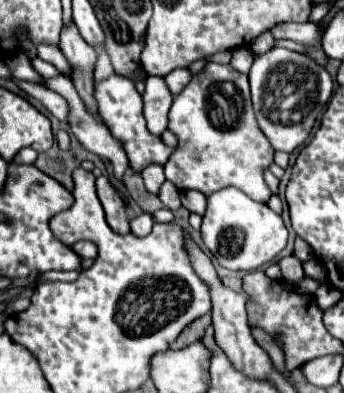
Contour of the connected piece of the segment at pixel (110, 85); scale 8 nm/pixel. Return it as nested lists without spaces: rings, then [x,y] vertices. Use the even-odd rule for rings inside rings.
[[[113,74],[113,76],[109,76],[107,80],[103,80],[101,84],[95,86],[95,98],[97,98],[97,104],[101,108],[101,116],[103,116],[105,124],[107,124],[107,128],[109,128],[109,132],[125,144],[131,168],[135,172],[141,172],[147,164],[153,164],[153,162],[155,164],[165,164],[167,162],[173,148],[165,146],[161,142],[161,138],[153,136],[147,130],[145,116],[143,116],[141,94],[135,90],[133,80],[129,80],[125,76],[119,76],[119,74]]]

